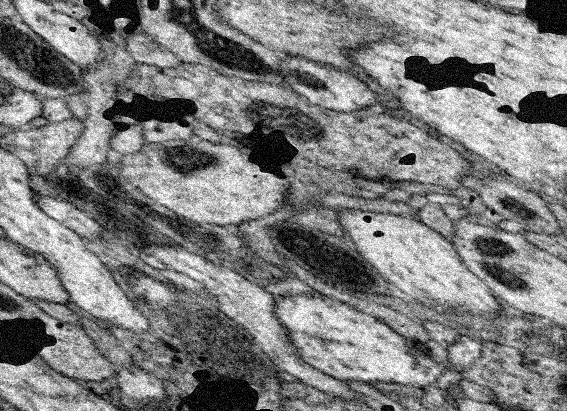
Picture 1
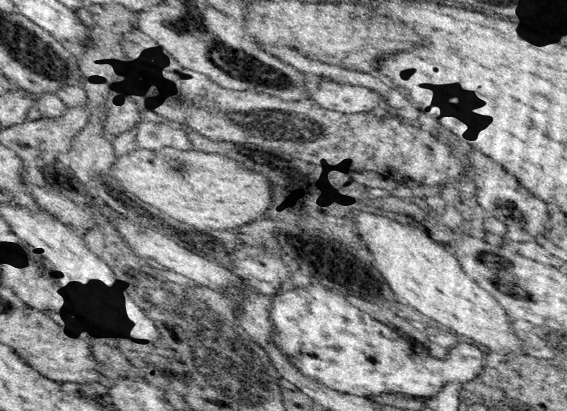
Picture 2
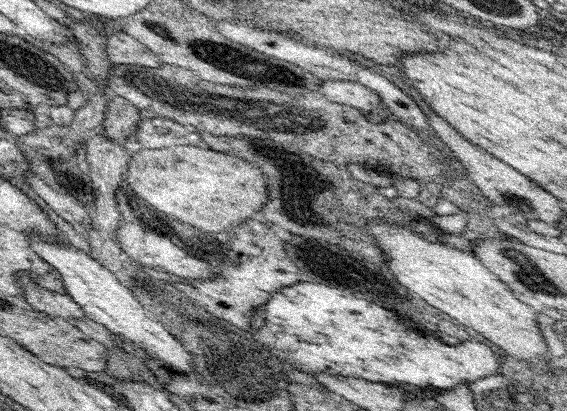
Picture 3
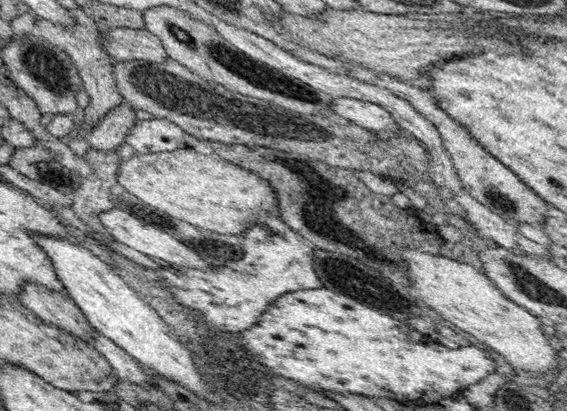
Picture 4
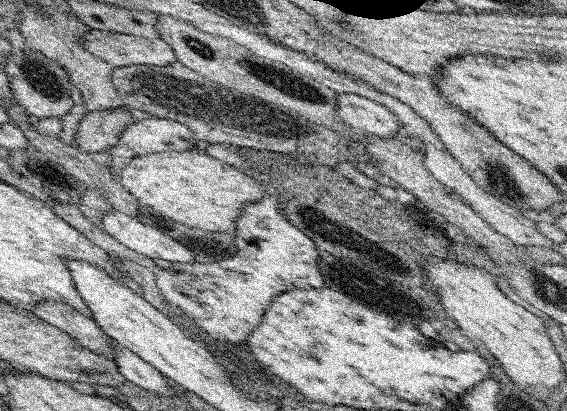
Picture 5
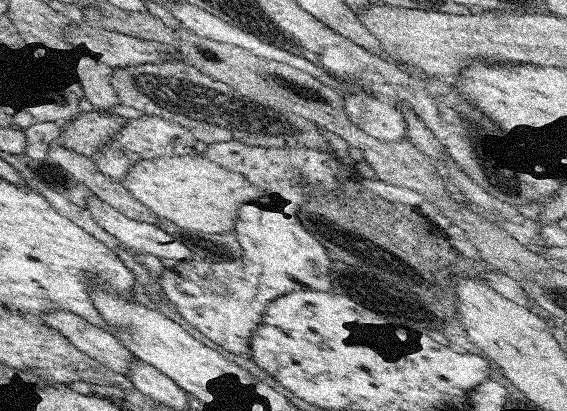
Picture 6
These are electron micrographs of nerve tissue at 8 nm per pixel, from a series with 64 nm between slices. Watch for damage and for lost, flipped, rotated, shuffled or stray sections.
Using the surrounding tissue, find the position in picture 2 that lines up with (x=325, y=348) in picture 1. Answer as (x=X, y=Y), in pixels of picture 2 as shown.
(x=322, y=353)

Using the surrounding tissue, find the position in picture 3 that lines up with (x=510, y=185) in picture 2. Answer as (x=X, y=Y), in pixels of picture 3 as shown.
(x=516, y=184)

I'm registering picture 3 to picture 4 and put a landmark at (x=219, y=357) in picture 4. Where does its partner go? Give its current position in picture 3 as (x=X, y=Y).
(x=234, y=360)

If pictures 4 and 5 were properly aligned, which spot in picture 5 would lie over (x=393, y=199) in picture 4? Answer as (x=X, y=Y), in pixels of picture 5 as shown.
(x=385, y=195)

